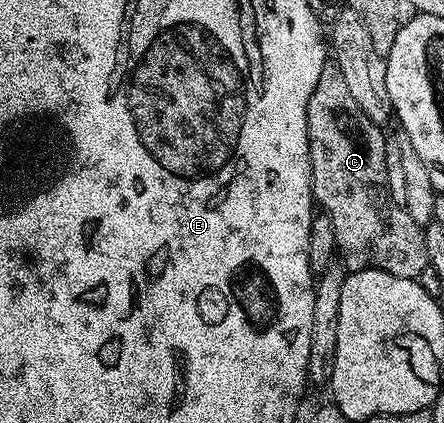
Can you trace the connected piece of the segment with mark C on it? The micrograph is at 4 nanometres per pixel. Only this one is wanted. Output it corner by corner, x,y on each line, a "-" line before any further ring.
326,64
324,71
320,71
320,83
316,83
316,91
312,91
312,99
308,101
308,143
310,144
310,162
312,163
312,191
317,208
330,220
334,228
337,260
343,270
352,273
361,269
379,269
388,271
392,275
417,279
420,271
424,271
424,267
427,265
424,251
424,229
423,226
412,223
412,215
408,215
408,211
390,197
390,191
386,187
386,138
387,134
384,132
383,126
372,123
372,119
368,119
368,115
364,115
364,111
360,111
360,103
356,103
356,99
352,99
348,83
344,80
344,71
340,71
340,67
336,64

